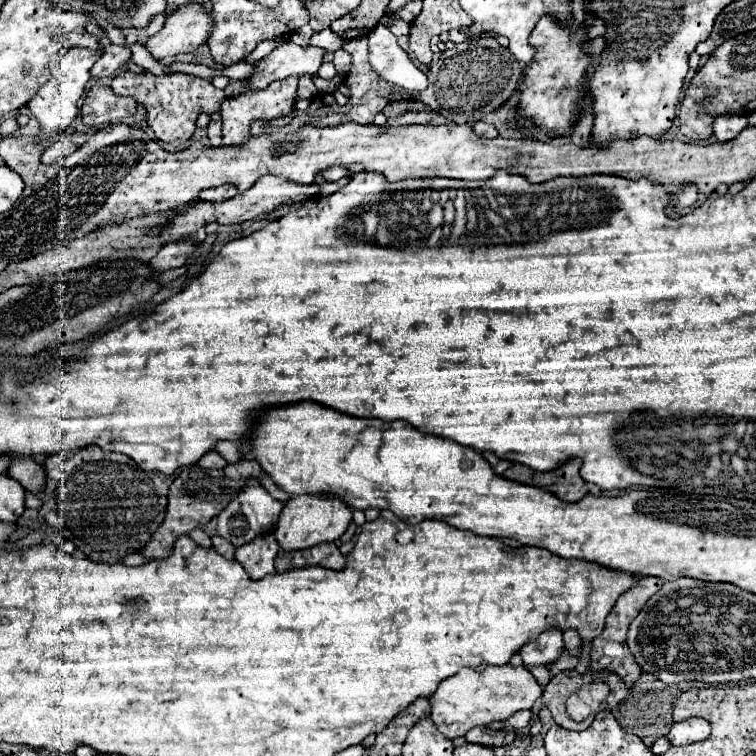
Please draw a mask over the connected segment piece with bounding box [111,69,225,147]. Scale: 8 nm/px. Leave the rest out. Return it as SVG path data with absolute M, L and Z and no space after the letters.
M121 69L113 81L111 81L111 89L119 95L133 95L137 99L137 103L145 105L147 109L147 123L153 129L155 137L163 143L175 145L179 147L181 143L185 143L187 139L193 137L195 131L195 121L199 113L217 113L225 93L217 87L213 87L209 81L201 79L201 77L193 77L193 75L167 75L167 77L157 77L149 71L143 73L131 73Z

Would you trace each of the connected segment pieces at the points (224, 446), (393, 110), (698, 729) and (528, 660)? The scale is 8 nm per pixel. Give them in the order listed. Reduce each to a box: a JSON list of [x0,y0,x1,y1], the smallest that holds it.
[[217,441,241,463],[383,101,413,117],[667,719,711,745],[521,629,563,667]]

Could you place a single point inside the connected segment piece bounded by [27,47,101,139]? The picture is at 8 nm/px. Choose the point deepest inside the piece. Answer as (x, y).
(55, 104)

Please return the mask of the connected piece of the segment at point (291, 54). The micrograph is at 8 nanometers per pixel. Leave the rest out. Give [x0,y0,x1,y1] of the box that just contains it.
[251,43,325,89]

